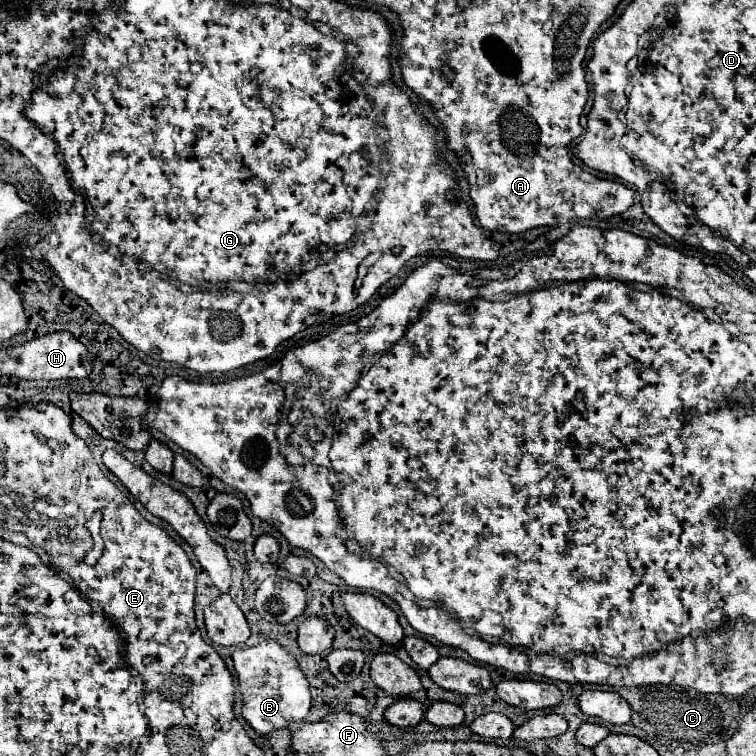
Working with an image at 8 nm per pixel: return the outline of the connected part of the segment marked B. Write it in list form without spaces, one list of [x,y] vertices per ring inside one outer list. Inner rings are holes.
[[[266,639],[254,647],[236,647],[232,653],[238,675],[238,689],[242,693],[242,717],[260,733],[288,727],[292,721],[302,721],[310,711],[308,679],[300,673],[298,661],[278,641]]]

